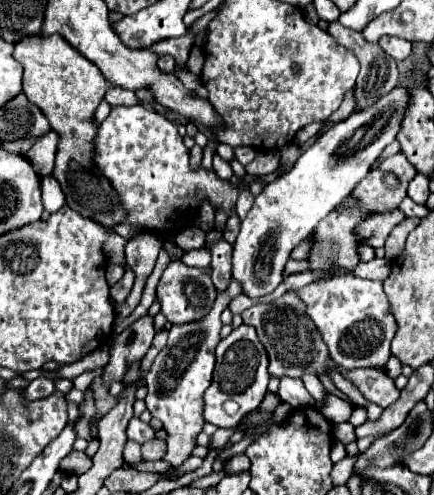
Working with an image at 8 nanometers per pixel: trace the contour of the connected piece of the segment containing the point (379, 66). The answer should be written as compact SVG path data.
M332 21L328 23L328 29L326 29L340 45L344 45L346 49L354 51L354 55L358 57L360 61L360 75L358 75L358 81L356 81L356 109L364 109L366 105L372 105L374 101L378 101L380 95L386 95L390 89L396 87L396 81L398 81L398 67L396 67L396 61L384 53L384 49L378 45L378 43L368 43L360 31L354 31L354 29L348 29L344 25L340 25L340 21Z

